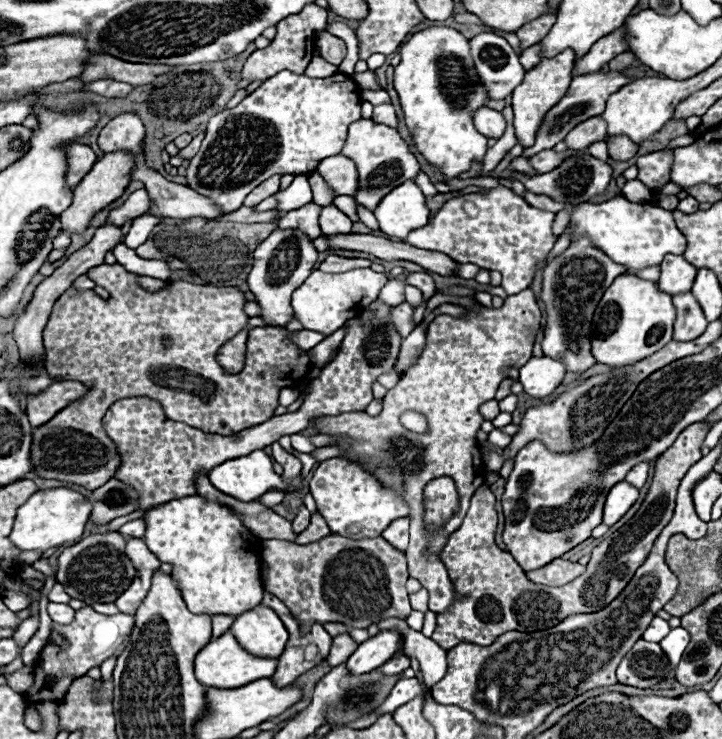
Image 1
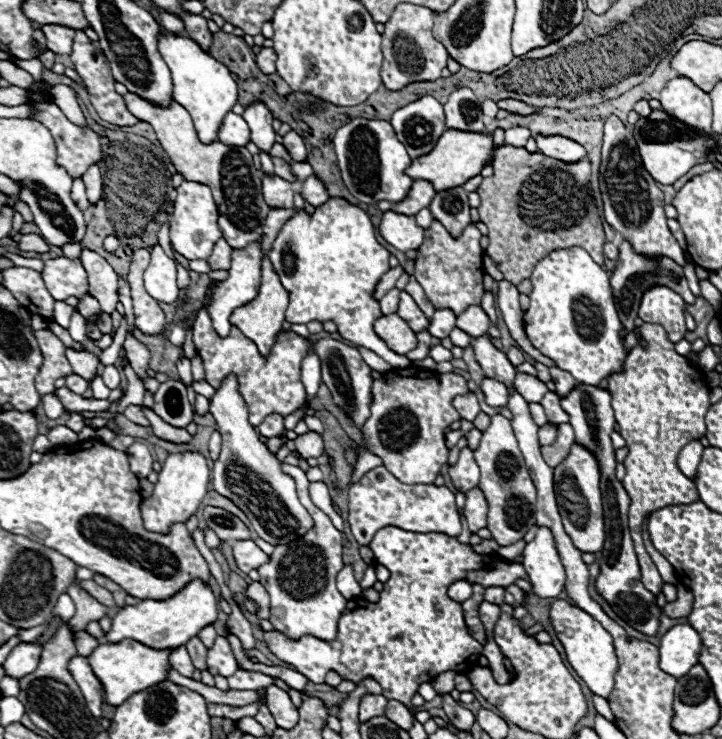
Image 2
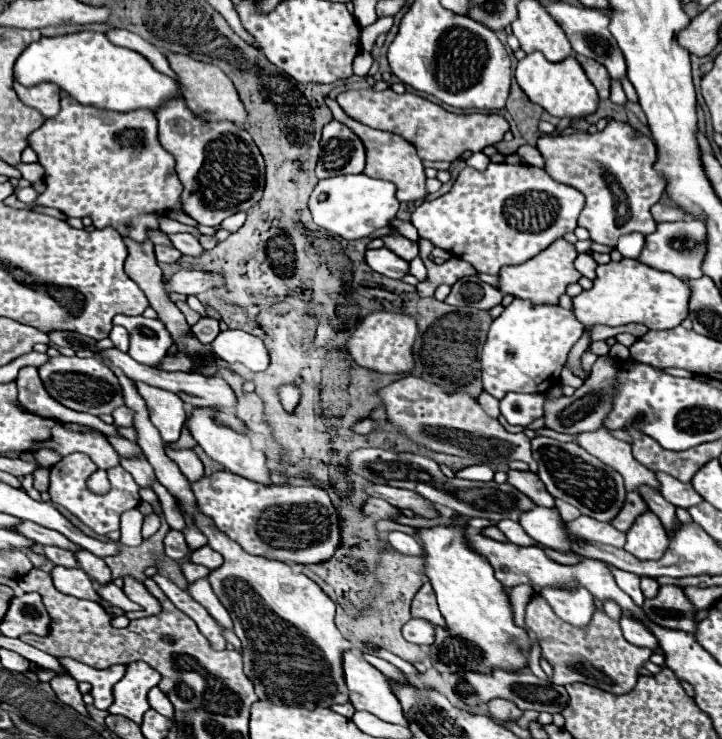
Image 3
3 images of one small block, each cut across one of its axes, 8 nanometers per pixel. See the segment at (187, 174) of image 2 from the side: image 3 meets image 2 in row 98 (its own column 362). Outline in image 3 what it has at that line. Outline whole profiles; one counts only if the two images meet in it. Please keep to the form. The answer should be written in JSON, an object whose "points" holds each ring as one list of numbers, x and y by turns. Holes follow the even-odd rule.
{"points":[[328,98,328,108,332,110,334,118,338,122,342,122,344,126,348,126,352,132,356,132,356,136,360,136,364,150,366,150,366,168,364,174,370,178,378,178,378,180,388,180,396,186,396,198,400,202,414,202,426,196,426,176,424,176,424,166,422,160,416,154,416,148,412,148,404,138,396,136,396,134,388,134,388,132,380,132,374,128,368,128,356,120,352,120,350,116,346,116,342,112,342,108,338,106,336,100]]}

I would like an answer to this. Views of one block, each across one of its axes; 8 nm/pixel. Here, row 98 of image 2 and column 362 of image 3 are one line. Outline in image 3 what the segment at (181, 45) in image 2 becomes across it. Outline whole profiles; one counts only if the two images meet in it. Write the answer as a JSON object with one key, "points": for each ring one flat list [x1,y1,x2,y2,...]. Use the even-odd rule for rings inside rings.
{"points":[[364,174,356,176,334,176,320,180,316,188,310,194,308,208,312,214,312,220,346,240,358,240,364,236,370,236,374,230,388,226,388,220,396,216,398,212,398,200,396,200,396,186,386,180,372,180]]}

